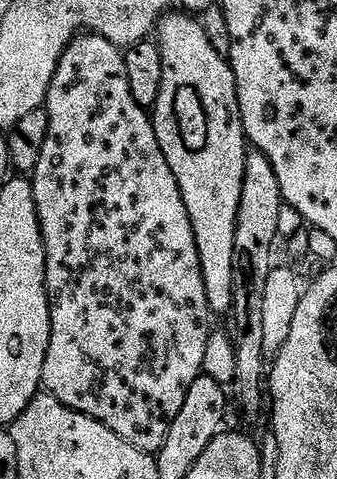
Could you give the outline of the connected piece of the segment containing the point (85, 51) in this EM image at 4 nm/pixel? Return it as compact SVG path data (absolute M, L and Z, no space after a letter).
M89 32L75 37L62 54L56 68L56 76L46 93L48 112L48 136L44 136L44 148L40 152L40 164L36 164L32 181L38 223L46 245L46 291L50 297L50 343L44 360L42 386L45 393L60 400L68 408L86 414L97 422L103 422L116 436L120 436L137 450L157 455L170 435L170 426L186 407L186 397L194 382L203 373L204 356L208 352L210 317L212 311L204 288L204 276L200 268L200 252L196 248L196 236L188 208L184 208L184 196L168 160L156 140L151 115L136 100L128 84L128 72L123 51L107 38Z

